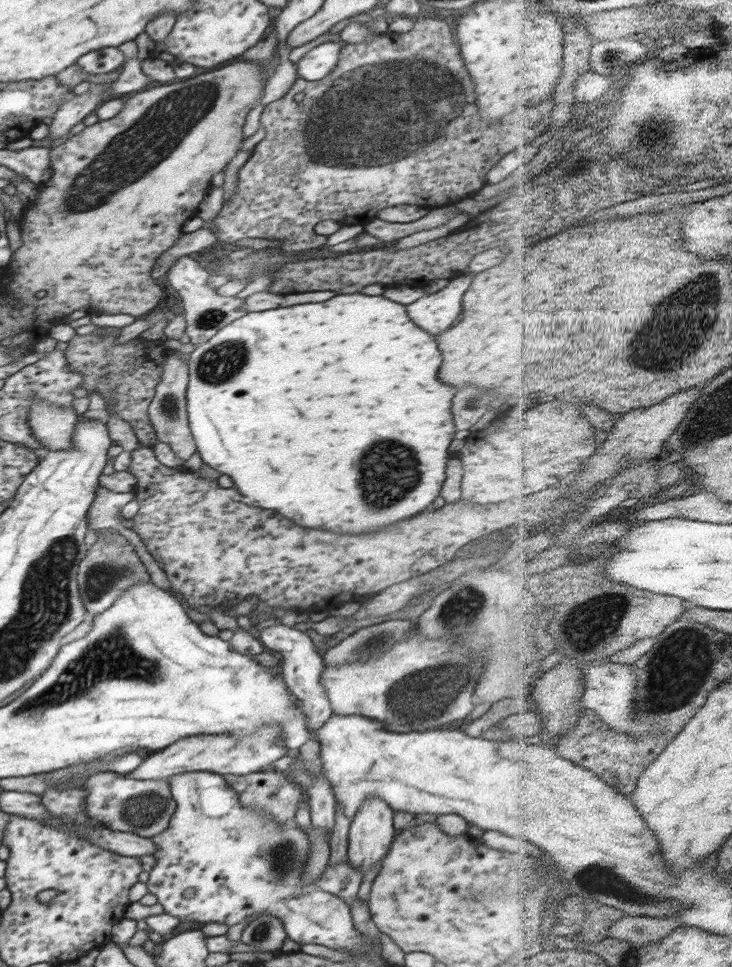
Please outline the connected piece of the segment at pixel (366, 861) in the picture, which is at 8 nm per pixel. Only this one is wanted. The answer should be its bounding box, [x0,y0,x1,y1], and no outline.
[346,796,396,879]

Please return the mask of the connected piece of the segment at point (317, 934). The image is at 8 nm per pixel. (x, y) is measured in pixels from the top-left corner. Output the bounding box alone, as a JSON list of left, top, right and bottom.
[146,771,381,951]

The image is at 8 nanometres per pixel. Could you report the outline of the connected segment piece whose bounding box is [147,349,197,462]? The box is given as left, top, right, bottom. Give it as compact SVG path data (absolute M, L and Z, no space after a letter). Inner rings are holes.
M164 350L167 353L163 364L163 373L157 384L154 398L149 404L147 415L151 420L157 441L170 445L179 459L186 462L197 451L196 443L189 427L187 413L187 384L189 383L189 368L186 361L175 355L176 351Z

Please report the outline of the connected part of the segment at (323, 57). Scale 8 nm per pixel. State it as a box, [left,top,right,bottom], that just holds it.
[297,41,341,81]

